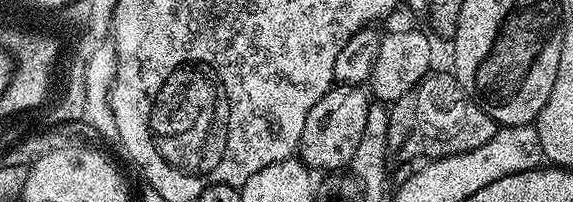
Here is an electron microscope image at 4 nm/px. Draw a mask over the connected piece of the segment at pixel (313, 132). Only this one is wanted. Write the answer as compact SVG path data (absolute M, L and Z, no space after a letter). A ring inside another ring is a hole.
M347 84L333 85L332 89L321 96L318 104L310 108L310 116L306 116L306 128L302 128L298 147L300 161L313 172L343 171L351 163L362 141L369 103L370 94L367 89Z

